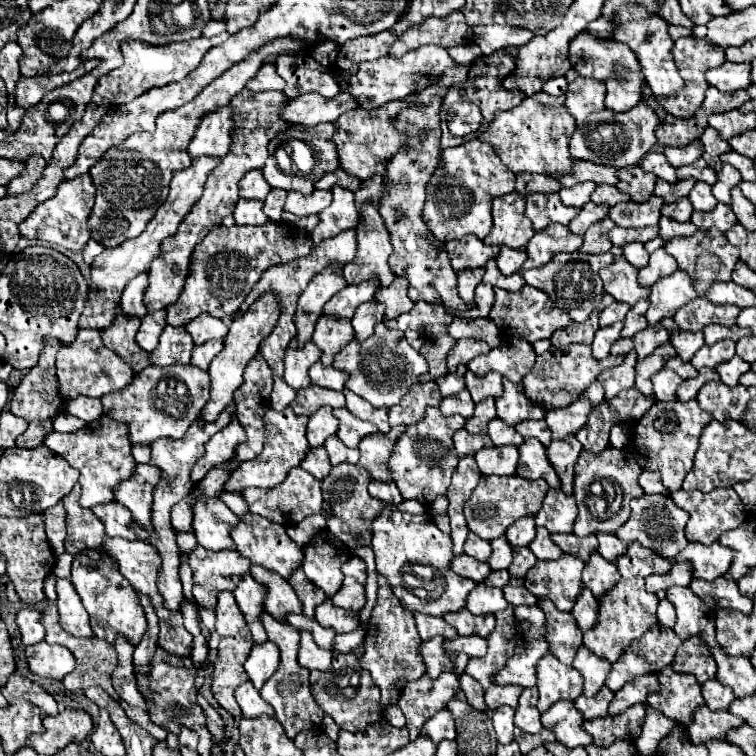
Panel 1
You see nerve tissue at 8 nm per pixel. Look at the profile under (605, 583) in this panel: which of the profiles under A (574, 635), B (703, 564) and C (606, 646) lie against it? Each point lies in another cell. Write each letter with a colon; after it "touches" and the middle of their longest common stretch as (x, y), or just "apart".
A: apart
B: apart
C: touches (609, 589)

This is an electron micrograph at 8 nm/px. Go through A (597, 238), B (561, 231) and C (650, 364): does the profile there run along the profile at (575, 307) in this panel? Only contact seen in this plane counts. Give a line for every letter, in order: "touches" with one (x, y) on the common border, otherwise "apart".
A: touches (593, 253)
B: touches (551, 259)
C: apart

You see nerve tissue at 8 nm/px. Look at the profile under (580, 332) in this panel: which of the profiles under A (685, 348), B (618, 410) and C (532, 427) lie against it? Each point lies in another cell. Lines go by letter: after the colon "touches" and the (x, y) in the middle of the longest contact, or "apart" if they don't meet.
A: apart
B: apart
C: apart

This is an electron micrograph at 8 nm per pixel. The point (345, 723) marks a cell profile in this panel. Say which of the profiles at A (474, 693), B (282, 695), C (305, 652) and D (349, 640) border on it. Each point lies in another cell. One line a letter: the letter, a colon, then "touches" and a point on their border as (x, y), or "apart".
A: apart
B: touches (313, 696)
C: touches (326, 669)
D: touches (342, 652)

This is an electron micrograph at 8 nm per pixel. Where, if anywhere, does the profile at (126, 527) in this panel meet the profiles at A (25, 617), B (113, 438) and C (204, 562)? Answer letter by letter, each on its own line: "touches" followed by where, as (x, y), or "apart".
A: apart
B: touches (102, 504)
C: apart

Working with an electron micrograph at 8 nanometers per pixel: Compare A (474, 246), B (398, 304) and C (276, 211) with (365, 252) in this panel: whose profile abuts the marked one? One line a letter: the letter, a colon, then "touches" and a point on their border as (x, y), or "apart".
A: apart
B: touches (388, 285)
C: apart

